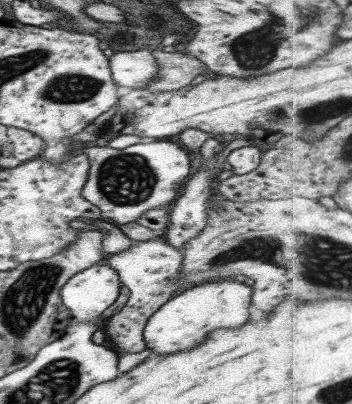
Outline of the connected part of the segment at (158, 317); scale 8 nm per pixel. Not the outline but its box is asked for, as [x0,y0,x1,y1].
[143,279,251,355]

